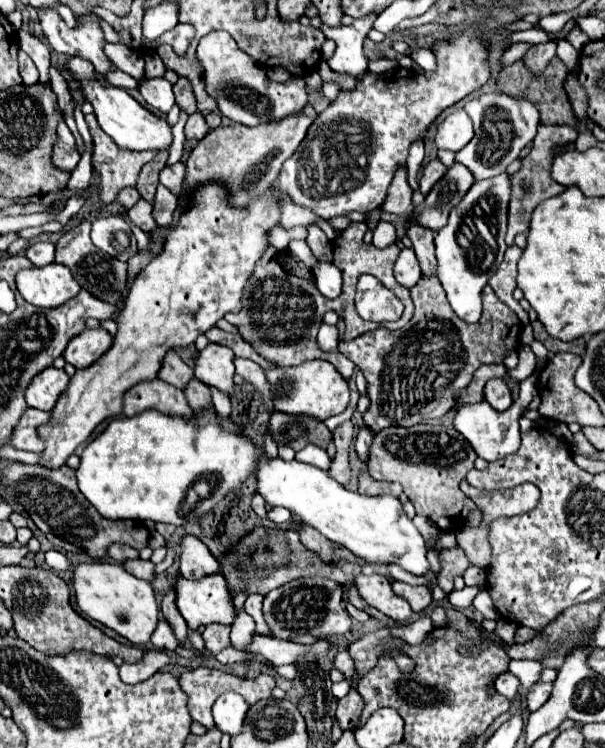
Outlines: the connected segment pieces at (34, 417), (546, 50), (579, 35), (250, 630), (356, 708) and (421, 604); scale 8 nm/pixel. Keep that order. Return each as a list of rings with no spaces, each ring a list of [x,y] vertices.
[[[28,408],[24,412],[24,418],[14,428],[10,444],[18,450],[42,452],[44,450],[44,440],[38,434],[38,426],[48,422],[48,418],[50,418],[50,412],[40,412],[36,408]]]
[[[546,42],[546,44],[536,44],[532,46],[526,56],[524,56],[524,64],[528,66],[530,72],[540,74],[548,62],[556,56],[556,42]]]
[[[578,24],[566,35],[566,39],[580,51],[589,41],[589,37],[581,30]]]
[[[238,610],[236,620],[232,624],[232,634],[230,634],[232,648],[236,648],[240,652],[248,652],[248,646],[250,646],[254,634],[256,634],[254,620],[244,610]]]
[[[350,690],[348,696],[338,700],[336,706],[336,722],[342,730],[354,730],[360,724],[360,714],[362,714],[364,702],[356,690]]]
[[[394,582],[392,590],[400,598],[408,600],[408,604],[412,606],[412,610],[418,612],[418,614],[424,612],[432,604],[432,592],[426,586],[410,586],[406,582]]]

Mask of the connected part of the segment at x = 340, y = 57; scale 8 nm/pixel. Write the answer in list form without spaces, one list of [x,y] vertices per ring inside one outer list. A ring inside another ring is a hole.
[[[370,14],[366,18],[354,20],[352,26],[324,26],[322,32],[326,38],[332,38],[336,42],[336,50],[332,58],[328,60],[330,70],[338,74],[348,74],[348,76],[360,76],[362,72],[368,70],[368,58],[362,50],[362,42],[372,28],[376,14]]]

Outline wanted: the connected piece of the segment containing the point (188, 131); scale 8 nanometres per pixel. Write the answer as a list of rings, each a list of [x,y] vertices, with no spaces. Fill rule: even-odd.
[[[194,112],[188,116],[188,122],[186,122],[186,128],[184,128],[184,134],[186,134],[186,140],[202,140],[206,134],[208,134],[208,124],[204,120],[204,116],[200,112]]]

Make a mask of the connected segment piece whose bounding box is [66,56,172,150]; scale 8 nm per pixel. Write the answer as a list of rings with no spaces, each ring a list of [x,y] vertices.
[[[74,56],[66,62],[66,68],[74,76],[74,80],[80,84],[84,98],[92,104],[100,128],[106,130],[108,136],[112,136],[112,140],[120,148],[128,148],[128,150],[164,150],[164,148],[170,148],[172,128],[168,126],[168,122],[154,116],[146,108],[142,108],[126,90],[104,86],[92,68],[92,62],[88,62],[80,56]]]

